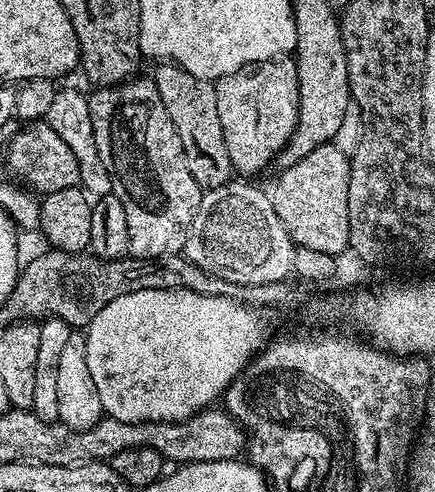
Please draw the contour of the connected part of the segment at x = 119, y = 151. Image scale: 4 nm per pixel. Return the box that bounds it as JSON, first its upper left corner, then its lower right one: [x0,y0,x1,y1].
[88,79,201,259]

